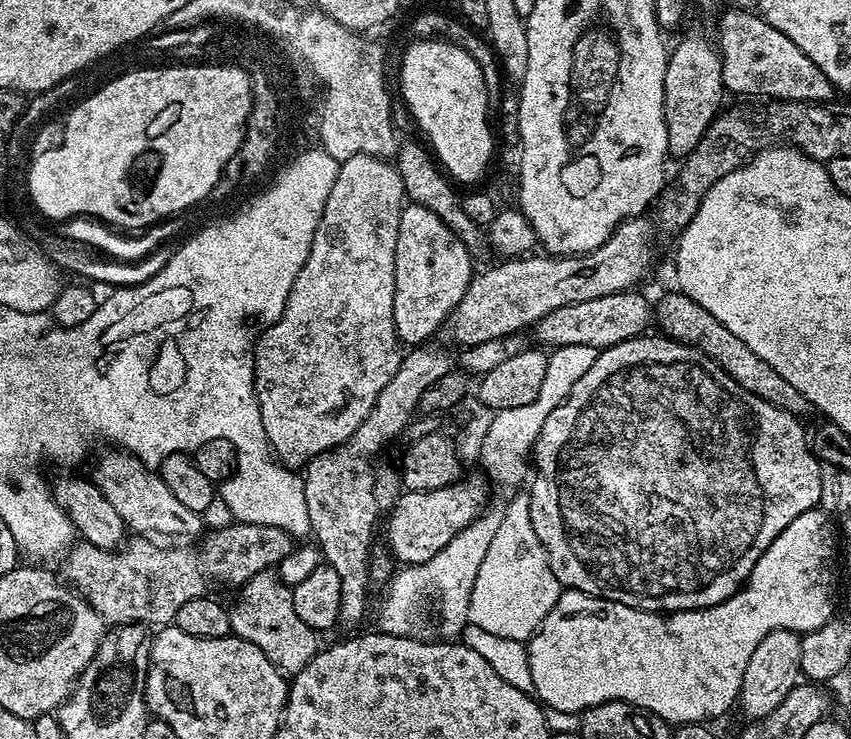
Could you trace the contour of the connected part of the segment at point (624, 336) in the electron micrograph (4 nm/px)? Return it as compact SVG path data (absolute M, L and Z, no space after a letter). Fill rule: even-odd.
M640 290L606 294L606 298L590 298L590 302L578 302L562 306L534 325L537 345L548 350L562 346L594 346L597 350L613 348L618 342L645 335L654 320L654 308ZM649 324L649 328L648 328Z

